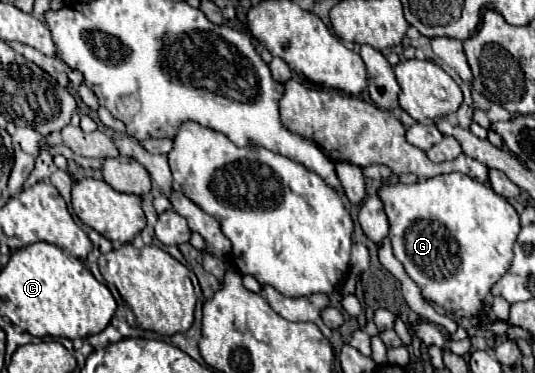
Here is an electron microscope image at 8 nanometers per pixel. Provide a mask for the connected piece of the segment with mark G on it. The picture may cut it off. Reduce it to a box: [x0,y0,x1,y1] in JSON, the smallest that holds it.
[379,172,519,318]

